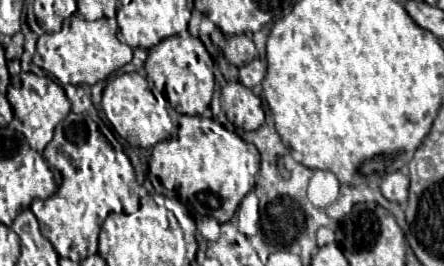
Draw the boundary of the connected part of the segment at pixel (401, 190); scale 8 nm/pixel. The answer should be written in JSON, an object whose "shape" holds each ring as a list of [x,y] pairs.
{"shape":[[[393,172],[383,178],[381,182],[381,192],[387,200],[391,202],[407,202],[407,192],[409,192],[409,178],[401,172]]]}

